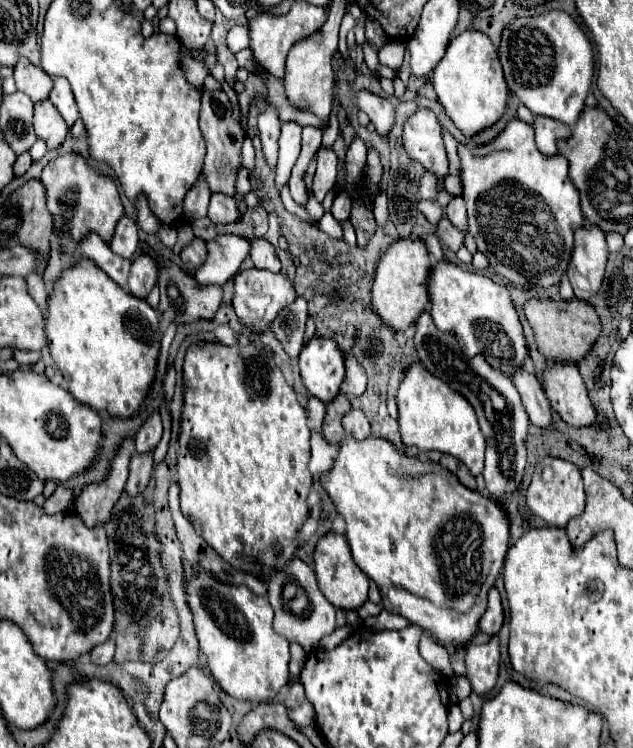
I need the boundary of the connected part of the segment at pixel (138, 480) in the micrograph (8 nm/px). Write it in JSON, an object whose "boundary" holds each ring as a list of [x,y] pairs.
{"boundary":[[[147,452],[145,456],[133,454],[131,464],[129,464],[129,480],[125,484],[125,490],[131,496],[141,494],[151,478],[151,470],[153,470],[153,452]]]}

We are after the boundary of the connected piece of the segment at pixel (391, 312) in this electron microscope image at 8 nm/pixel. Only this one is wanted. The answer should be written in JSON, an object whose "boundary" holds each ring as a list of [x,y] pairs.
{"boundary":[[[411,236],[411,238],[401,238],[391,248],[379,258],[373,288],[371,288],[371,304],[377,316],[385,320],[393,330],[405,330],[415,320],[419,314],[425,310],[425,304],[429,302],[427,296],[427,274],[429,274],[431,262],[429,262],[429,252],[423,244],[423,240]]]}

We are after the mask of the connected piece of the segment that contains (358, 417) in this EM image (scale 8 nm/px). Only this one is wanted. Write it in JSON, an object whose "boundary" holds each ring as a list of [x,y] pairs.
{"boundary":[[[351,408],[345,416],[343,416],[343,428],[345,428],[345,432],[351,432],[355,438],[363,438],[363,436],[369,436],[371,434],[371,430],[365,430],[365,428],[369,428],[369,424],[367,424],[367,418],[365,418],[365,414],[361,412],[361,410],[357,410],[357,408]]]}

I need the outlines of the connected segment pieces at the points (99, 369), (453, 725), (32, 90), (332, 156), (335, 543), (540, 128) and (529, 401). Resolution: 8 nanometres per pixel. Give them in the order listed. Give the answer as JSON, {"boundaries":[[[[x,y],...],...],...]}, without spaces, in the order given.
{"boundaries":[[[[81,258],[73,268],[65,268],[61,276],[53,282],[47,298],[45,314],[45,338],[53,362],[61,370],[67,390],[73,398],[85,406],[91,406],[109,416],[129,418],[133,416],[147,398],[149,386],[155,378],[155,366],[161,346],[161,330],[157,312],[133,294],[117,286],[91,258]]],[[[453,704],[453,706],[449,708],[448,712],[448,731],[457,732],[457,730],[461,728],[463,720],[465,720],[465,718],[461,716],[461,710],[459,710],[459,706],[457,706],[457,704]]],[[[29,60],[17,62],[13,78],[15,78],[17,90],[25,92],[33,102],[45,100],[53,88],[51,76],[45,74],[39,66],[33,66]]],[[[333,148],[317,150],[317,172],[313,178],[313,194],[317,200],[325,200],[337,178],[337,154]]],[[[325,534],[313,552],[313,568],[315,568],[315,576],[319,582],[321,592],[325,594],[325,598],[335,604],[335,608],[345,608],[345,610],[357,610],[365,600],[367,600],[367,590],[369,590],[369,578],[357,568],[357,564],[351,558],[349,552],[349,544],[345,540],[345,536],[341,534]]],[[[535,116],[533,128],[535,128],[535,144],[537,144],[539,152],[547,154],[547,156],[553,156],[557,152],[555,140],[567,138],[573,132],[571,126],[561,124],[553,118],[545,118],[545,116]]],[[[519,368],[519,372],[513,372],[513,376],[509,376],[513,380],[513,386],[519,390],[525,412],[529,414],[529,420],[535,426],[547,428],[551,424],[551,406],[549,400],[543,392],[541,382],[535,378],[535,374],[529,374],[527,370]]]]}

